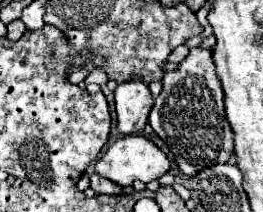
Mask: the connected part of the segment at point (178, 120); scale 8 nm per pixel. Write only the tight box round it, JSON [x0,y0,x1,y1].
[149,48,233,178]

